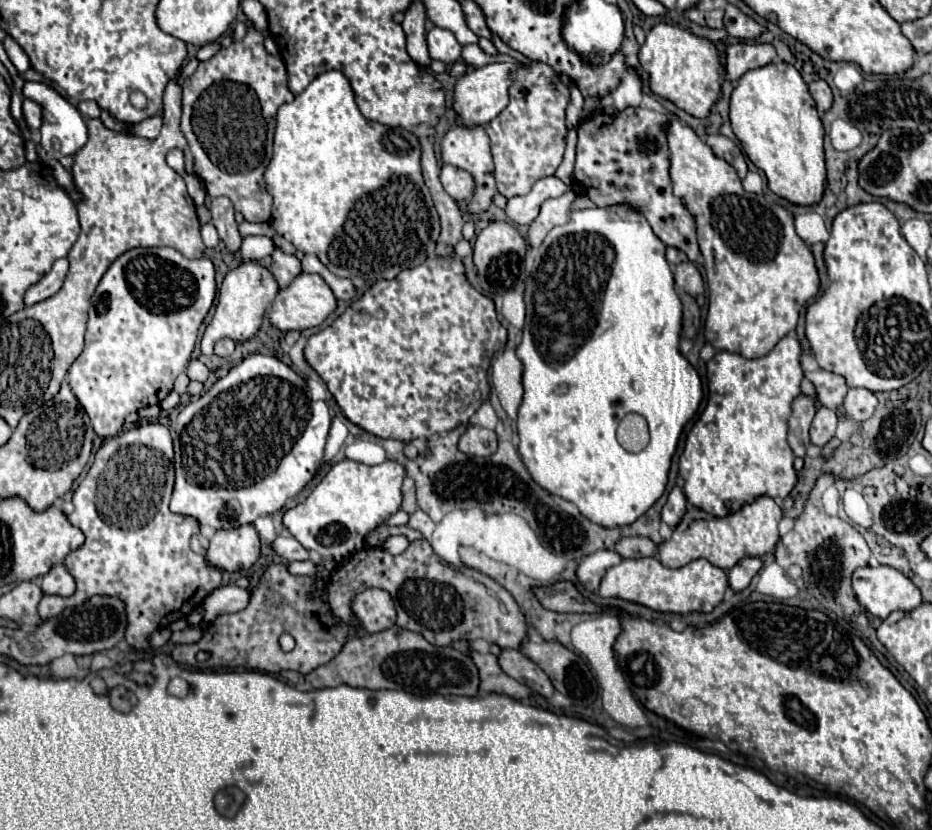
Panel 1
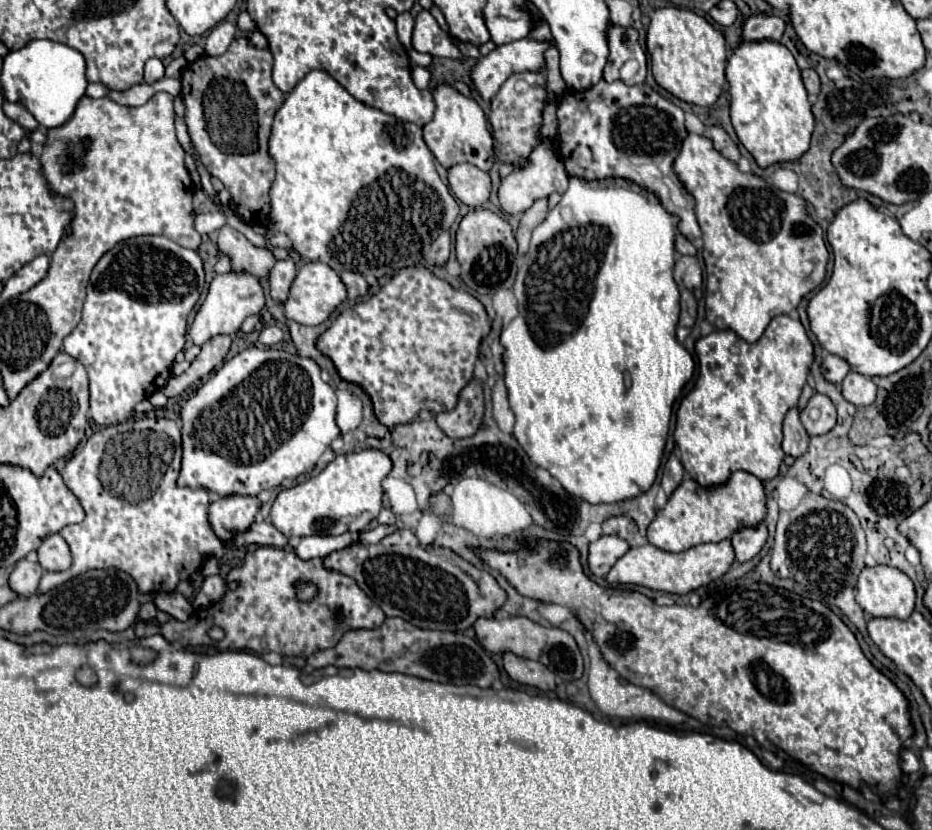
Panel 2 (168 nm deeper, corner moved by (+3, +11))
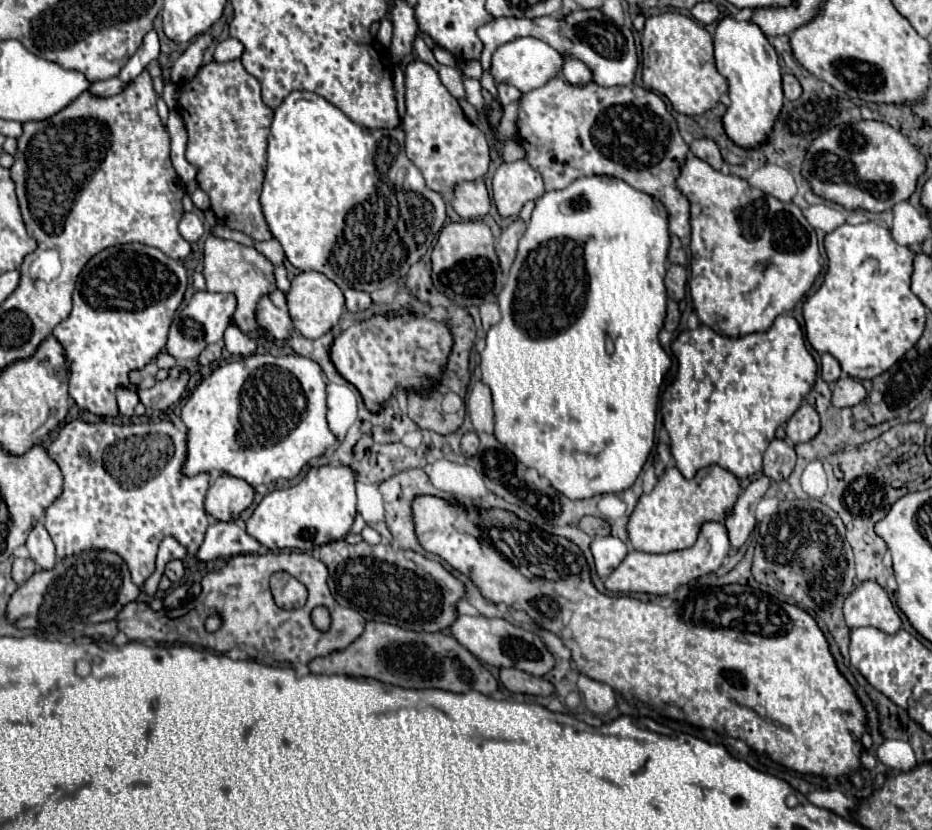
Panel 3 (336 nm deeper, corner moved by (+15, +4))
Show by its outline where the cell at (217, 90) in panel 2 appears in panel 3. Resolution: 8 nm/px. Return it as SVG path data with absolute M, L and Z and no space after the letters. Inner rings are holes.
M239 59L217 63L211 61L199 69L199 73L189 79L187 83L179 85L179 115L187 129L187 161L197 169L197 183L199 187L209 195L211 209L215 211L217 219L237 229L257 241L271 239L273 235L267 229L267 223L261 213L259 205L259 193L265 177L265 165L267 165L267 135L269 125L273 121L273 109L261 101L261 87L259 81L245 71Z

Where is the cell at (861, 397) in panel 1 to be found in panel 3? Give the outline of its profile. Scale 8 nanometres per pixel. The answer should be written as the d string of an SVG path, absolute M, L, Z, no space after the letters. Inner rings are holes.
M841 377L833 385L833 405L835 407L853 407L867 397L865 387L853 377Z

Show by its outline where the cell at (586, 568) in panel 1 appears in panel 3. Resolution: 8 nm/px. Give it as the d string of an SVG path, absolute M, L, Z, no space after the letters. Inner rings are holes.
M597 537L591 543L591 553L595 559L595 569L599 579L609 577L609 573L625 559L627 545L617 537Z

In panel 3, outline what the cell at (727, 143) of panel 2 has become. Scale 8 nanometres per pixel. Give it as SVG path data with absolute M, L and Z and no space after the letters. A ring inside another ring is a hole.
M693 139L693 143L689 145L691 147L691 153L697 155L699 159L707 161L713 169L721 169L723 167L723 159L721 159L721 153L717 149L717 145L709 139Z

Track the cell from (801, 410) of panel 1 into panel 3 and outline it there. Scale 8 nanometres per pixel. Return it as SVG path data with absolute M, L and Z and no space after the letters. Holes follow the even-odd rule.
M773 439L763 455L763 473L773 481L783 481L795 467L795 449L785 439Z

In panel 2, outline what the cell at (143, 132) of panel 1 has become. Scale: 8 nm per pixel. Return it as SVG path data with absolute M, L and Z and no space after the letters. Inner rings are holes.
M149 58L145 62L145 82L155 82L165 76L165 68L159 58Z

